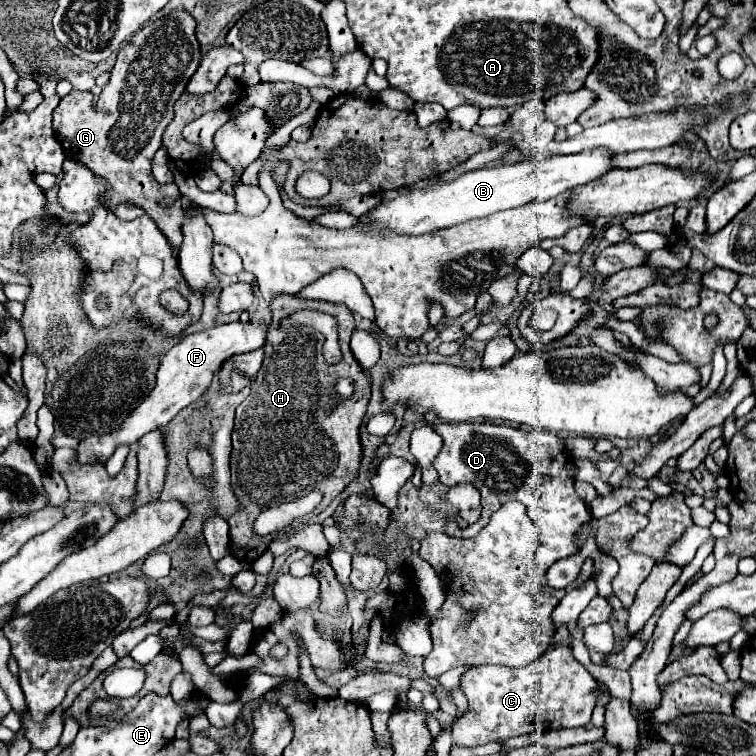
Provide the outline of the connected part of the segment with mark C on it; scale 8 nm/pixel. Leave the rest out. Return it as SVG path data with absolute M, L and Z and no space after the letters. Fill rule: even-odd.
M567 644L547 650L539 660L531 662L525 668L503 668L503 666L493 666L493 664L477 666L461 678L461 688L467 696L469 712L455 720L451 744L463 746L463 748L475 748L475 746L483 746L489 742L499 742L499 740L507 740L513 736L521 736L529 732L529 726L533 730L579 728L579 726L589 724L591 712L595 708L595 698L591 694L595 688L595 678L585 670L585 666L581 666L571 656L571 648Z

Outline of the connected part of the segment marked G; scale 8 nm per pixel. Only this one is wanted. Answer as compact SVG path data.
M185 8L175 10L163 18L159 18L153 24L143 26L131 42L127 42L121 52L117 54L117 64L111 70L111 80L103 88L97 104L93 106L91 92L79 92L71 90L65 98L61 98L59 106L53 110L53 132L55 140L65 150L67 158L73 158L87 166L95 176L103 178L107 184L107 190L101 194L101 202L107 206L118 205L124 202L137 204L143 208L159 226L159 230L167 236L171 246L179 248L181 246L181 222L183 222L183 212L181 212L181 194L175 184L159 184L155 182L151 174L151 158L153 154L161 148L163 132L173 120L173 106L179 100L179 96L185 92L185 86L189 78L195 74L201 52L199 52L199 42L195 36L197 20L189 16Z

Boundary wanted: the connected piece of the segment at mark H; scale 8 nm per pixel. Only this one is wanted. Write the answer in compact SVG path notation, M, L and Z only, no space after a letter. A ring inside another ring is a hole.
M291 294L275 296L275 300L271 300L271 312L273 322L263 346L265 360L257 372L257 380L251 386L249 398L245 398L237 408L233 430L231 484L243 508L227 522L231 554L241 562L255 562L269 548L269 542L277 538L277 534L259 536L253 532L253 522L261 510L319 490L323 492L323 500L317 506L317 512L321 512L355 478L361 460L359 426L367 410L371 388L369 372L361 368L349 348L355 322L347 306L319 300L299 300L297 294ZM303 308L337 316L339 346L343 352L339 364L325 362L325 340L321 332L307 326L291 326L287 330L281 328L283 318ZM339 376L351 376L351 380L355 380L355 396L331 408L331 384L335 384Z

